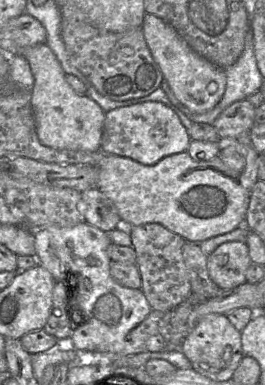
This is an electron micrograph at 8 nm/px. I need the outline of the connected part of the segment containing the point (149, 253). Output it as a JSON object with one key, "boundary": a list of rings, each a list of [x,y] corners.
{"boundary":[[[158,223],[131,226],[130,237],[141,275],[141,290],[151,309],[168,312],[187,300],[192,294],[192,287],[182,255],[186,240]]]}

